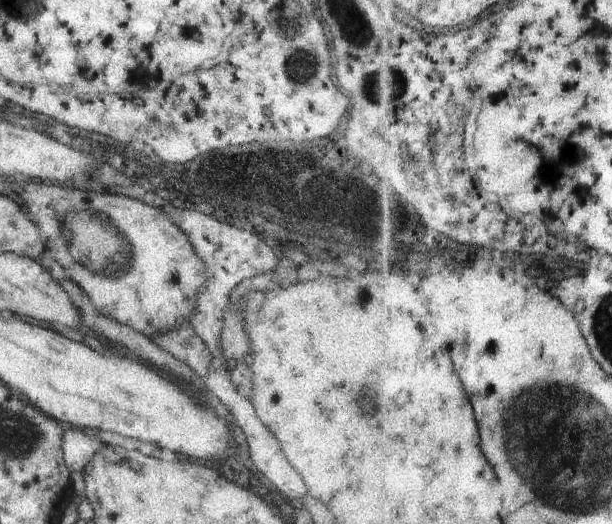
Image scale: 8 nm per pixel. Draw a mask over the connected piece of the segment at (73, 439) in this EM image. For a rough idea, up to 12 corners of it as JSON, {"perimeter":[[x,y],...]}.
{"perimeter":[[82,429],[63,432],[66,467],[81,472],[104,445]]}

